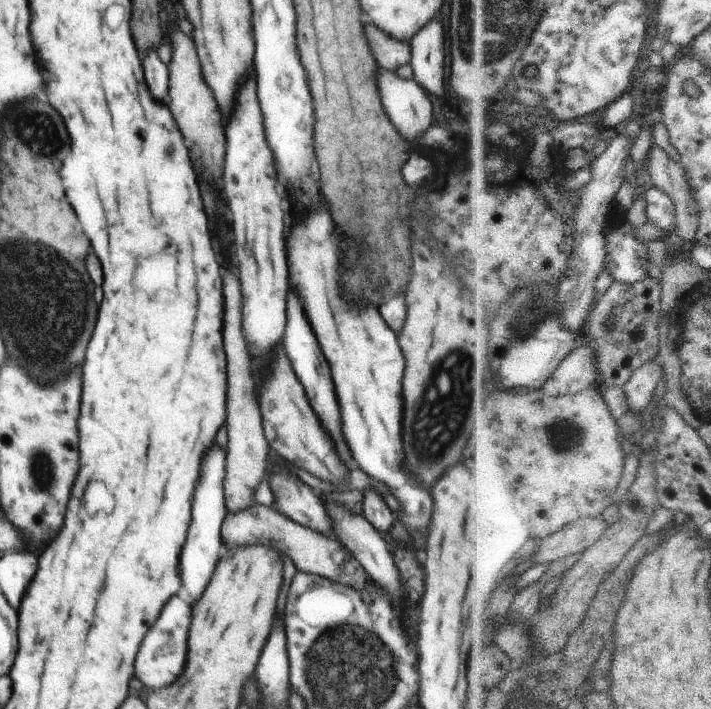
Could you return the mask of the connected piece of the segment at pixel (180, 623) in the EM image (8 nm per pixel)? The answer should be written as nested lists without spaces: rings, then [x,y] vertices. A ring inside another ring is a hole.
[[[172,596],[170,602],[164,606],[160,618],[148,630],[148,634],[142,640],[142,646],[136,656],[136,676],[142,680],[148,688],[164,688],[170,686],[184,670],[184,662],[188,654],[188,635],[192,620],[190,620],[191,606],[182,598]]]

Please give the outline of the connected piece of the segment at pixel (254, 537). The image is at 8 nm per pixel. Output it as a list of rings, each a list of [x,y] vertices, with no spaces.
[[[252,506],[240,514],[228,514],[222,524],[222,538],[228,546],[244,546],[244,544],[268,546],[270,542],[274,550],[288,554],[298,570],[312,572],[357,589],[363,589],[369,580],[364,567],[352,558],[352,554],[348,554],[349,550],[344,550],[338,544],[338,540],[332,540],[330,536],[324,536],[312,528],[304,528],[270,506]]]

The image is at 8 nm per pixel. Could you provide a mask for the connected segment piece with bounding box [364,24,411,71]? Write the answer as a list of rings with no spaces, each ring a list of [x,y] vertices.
[[[374,24],[364,26],[368,46],[372,50],[376,62],[380,68],[396,70],[400,66],[410,62],[411,48],[408,41],[401,41],[384,34]]]

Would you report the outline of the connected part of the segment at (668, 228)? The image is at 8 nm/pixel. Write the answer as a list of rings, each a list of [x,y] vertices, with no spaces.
[[[654,186],[644,196],[647,201],[647,218],[667,233],[674,232],[678,208],[675,200],[661,187]]]

